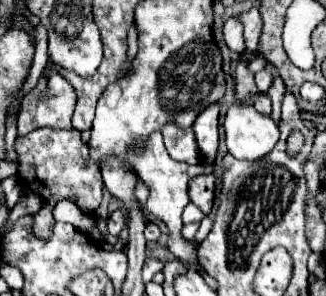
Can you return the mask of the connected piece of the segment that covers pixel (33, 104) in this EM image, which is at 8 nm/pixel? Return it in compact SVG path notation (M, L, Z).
M46 66L38 84L24 96L22 110L18 114L18 136L26 136L38 128L56 128L56 130L72 130L72 114L78 102L78 94L74 86L54 68Z

